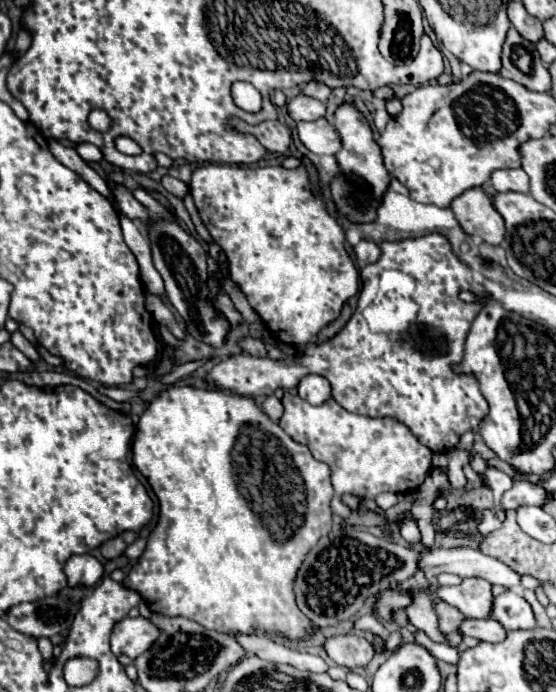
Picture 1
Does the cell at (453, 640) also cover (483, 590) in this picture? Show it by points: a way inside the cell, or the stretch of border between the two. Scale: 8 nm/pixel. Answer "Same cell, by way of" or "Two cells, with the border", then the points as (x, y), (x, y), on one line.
Two cells, with the border (433, 603), (443, 600), (444, 602), (451, 604), (453, 607), (456, 607), (458, 610), (460, 610), (460, 612), (463, 612), (466, 615), (466, 619)

